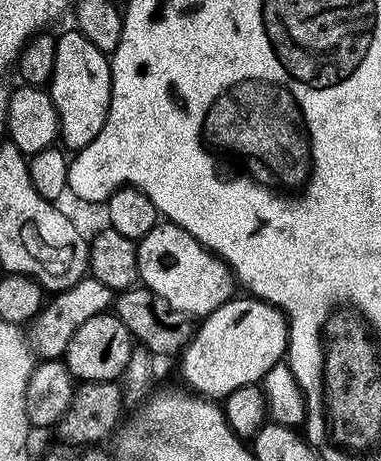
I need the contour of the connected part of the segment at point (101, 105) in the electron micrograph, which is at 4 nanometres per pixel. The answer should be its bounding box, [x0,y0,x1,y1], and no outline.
[49,28,111,152]

